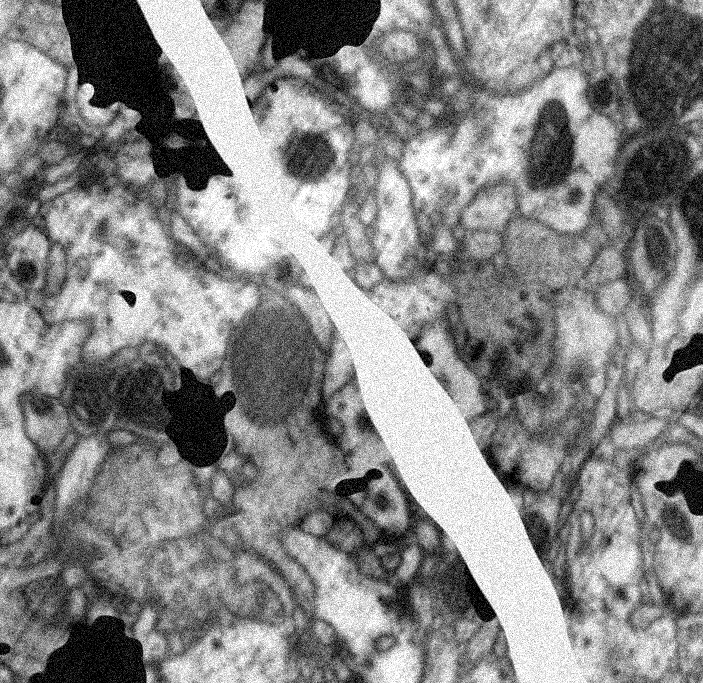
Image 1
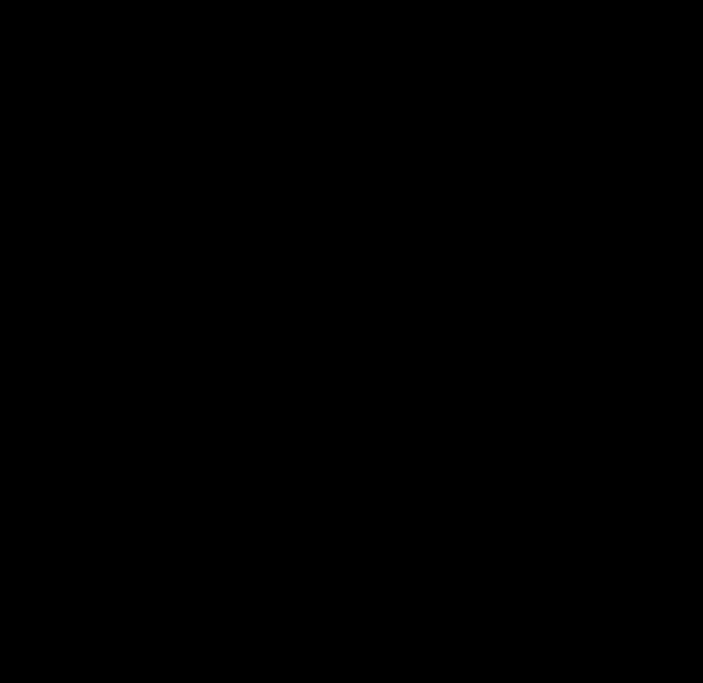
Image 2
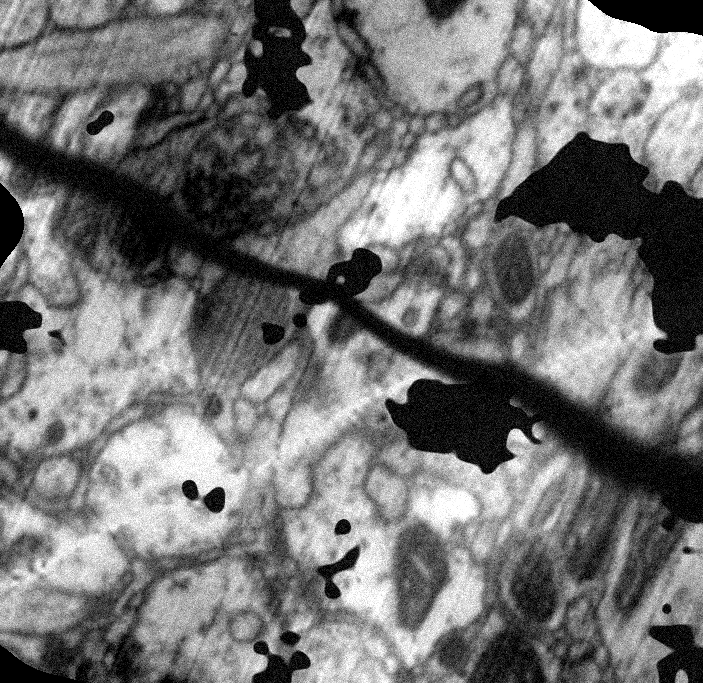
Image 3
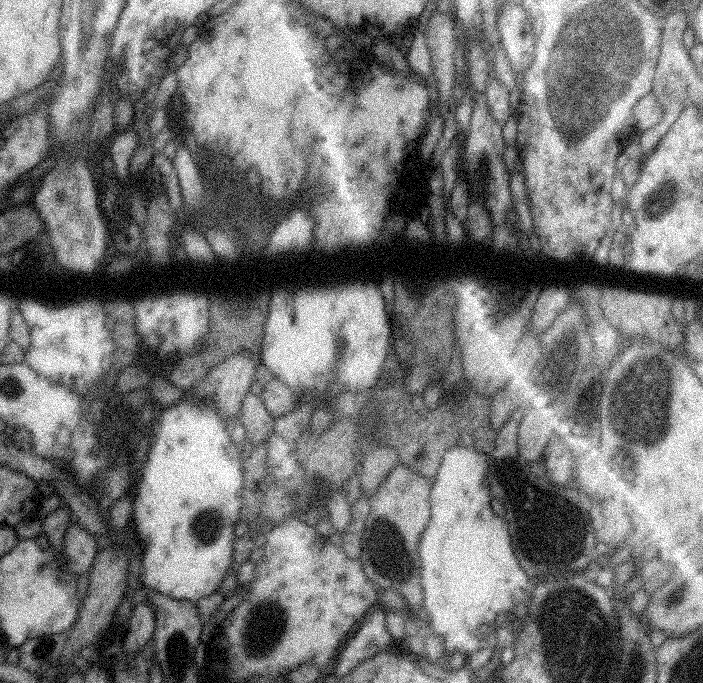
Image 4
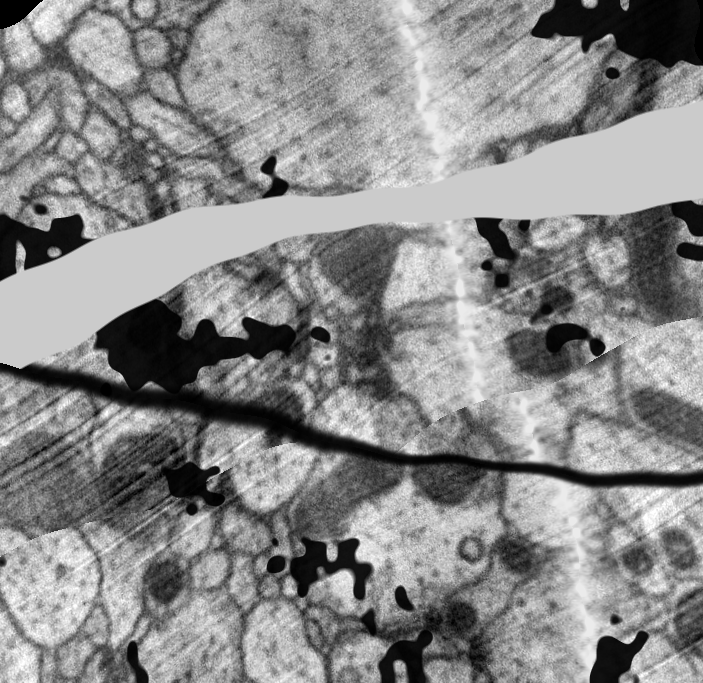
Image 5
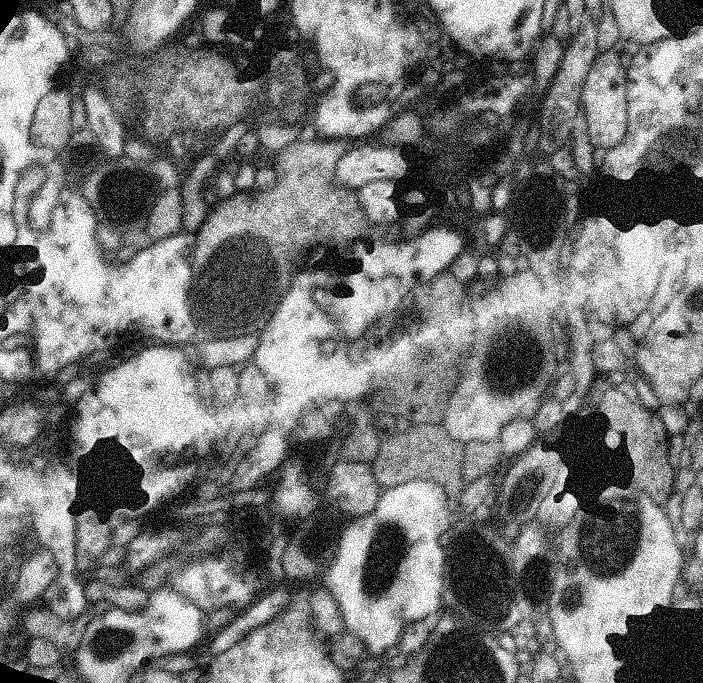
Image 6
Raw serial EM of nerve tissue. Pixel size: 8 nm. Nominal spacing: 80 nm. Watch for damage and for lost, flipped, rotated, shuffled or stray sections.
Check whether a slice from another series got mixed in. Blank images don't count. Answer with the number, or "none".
5

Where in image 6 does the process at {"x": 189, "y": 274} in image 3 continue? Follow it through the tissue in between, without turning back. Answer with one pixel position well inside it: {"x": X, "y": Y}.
{"x": 165, "y": 219}

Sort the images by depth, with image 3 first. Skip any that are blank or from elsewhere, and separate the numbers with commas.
3, 1, 6, 4

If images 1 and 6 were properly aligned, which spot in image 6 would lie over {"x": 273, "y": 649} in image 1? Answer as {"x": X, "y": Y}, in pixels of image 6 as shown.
{"x": 393, "y": 61}

